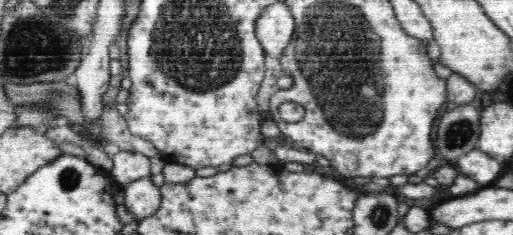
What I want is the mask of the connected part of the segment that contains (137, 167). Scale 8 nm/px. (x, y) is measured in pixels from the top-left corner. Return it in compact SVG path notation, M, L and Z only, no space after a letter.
M119 150L115 154L110 154L113 161L111 177L116 186L124 187L129 182L143 176L151 176L149 156L144 153L130 152L129 150Z

